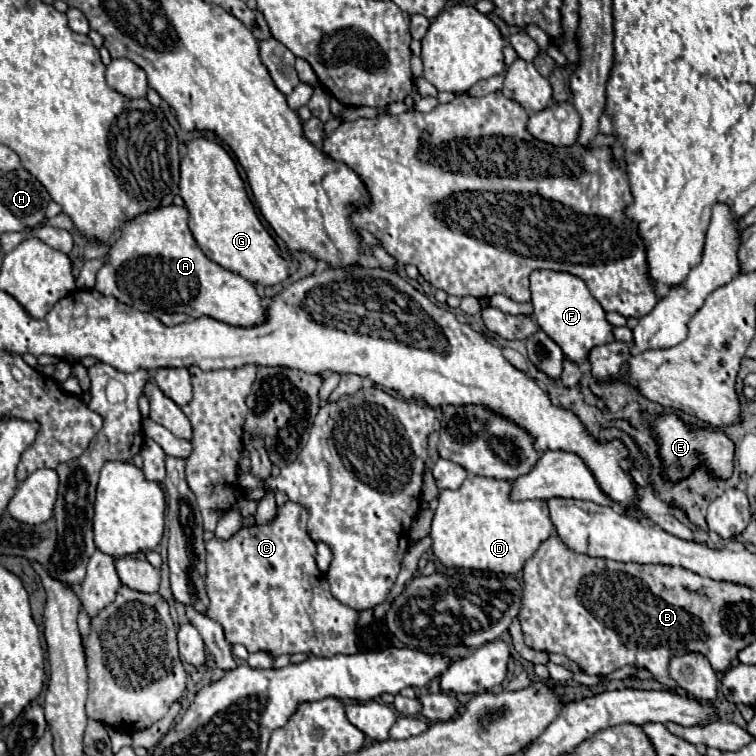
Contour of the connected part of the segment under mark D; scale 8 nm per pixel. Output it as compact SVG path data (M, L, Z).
M468 475L460 489L456 491L440 491L440 503L436 507L432 519L432 549L434 555L446 567L468 567L478 571L494 571L516 575L524 563L536 553L540 541L546 541L554 533L554 525L548 517L546 501L512 501L512 481L504 479L488 479L480 475Z

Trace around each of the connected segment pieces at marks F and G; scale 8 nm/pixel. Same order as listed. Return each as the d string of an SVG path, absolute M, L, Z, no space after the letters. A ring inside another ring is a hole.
M534 271L530 275L530 291L536 323L550 339L554 339L562 347L564 355L576 365L588 363L588 353L596 345L606 345L614 341L612 325L606 319L606 311L590 295L582 279L558 271Z
M206 137L186 143L186 157L180 163L180 197L190 211L190 231L196 243L214 263L264 287L282 283L290 275L290 263L280 257L276 241L260 223L236 163L222 145Z

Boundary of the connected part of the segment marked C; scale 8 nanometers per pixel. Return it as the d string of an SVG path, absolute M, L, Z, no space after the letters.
M286 501L284 505L278 507L276 517L268 523L268 525L250 525L250 527L242 527L236 535L232 535L230 539L216 539L212 537L206 543L206 587L208 587L208 597L210 597L210 607L208 607L208 617L218 621L224 627L224 635L228 639L228 643L242 643L250 653L252 651L266 651L272 657L284 655L284 653L310 653L314 657L332 657L336 653L356 653L356 617L358 613L354 609L348 609L346 605L340 605L332 595L330 595L330 585L326 581L326 575L316 567L316 543L312 541L312 537L308 537L308 529L306 529L306 521L308 521L308 511L294 501Z

